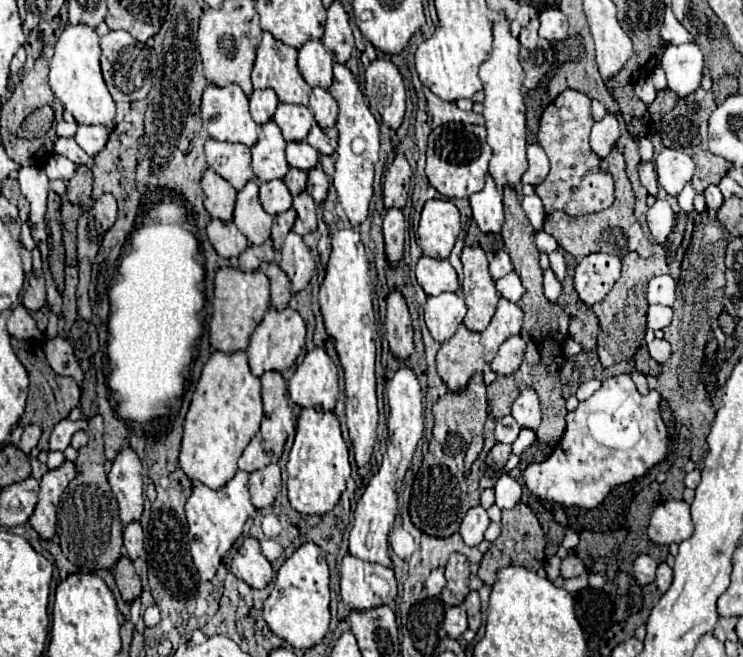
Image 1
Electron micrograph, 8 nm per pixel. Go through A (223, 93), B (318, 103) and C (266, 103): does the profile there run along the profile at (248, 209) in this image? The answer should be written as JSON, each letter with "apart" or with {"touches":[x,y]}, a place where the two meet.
{"A":"apart","B":"apart","C":"apart"}

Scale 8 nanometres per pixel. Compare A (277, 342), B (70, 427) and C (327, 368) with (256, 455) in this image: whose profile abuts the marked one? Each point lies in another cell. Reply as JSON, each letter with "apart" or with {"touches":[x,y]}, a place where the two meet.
{"A":{"touches":[271,369]},"B":"apart","C":{"touches":[289,395]}}

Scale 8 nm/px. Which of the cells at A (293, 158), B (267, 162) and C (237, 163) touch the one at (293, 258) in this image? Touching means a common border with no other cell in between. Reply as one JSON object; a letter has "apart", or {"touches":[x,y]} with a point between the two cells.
{"A":"apart","B":"apart","C":"apart"}

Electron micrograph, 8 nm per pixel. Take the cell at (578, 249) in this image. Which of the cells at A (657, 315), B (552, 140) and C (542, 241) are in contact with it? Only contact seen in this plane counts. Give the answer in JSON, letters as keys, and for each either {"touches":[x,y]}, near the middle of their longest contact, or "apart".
{"A":"apart","B":{"touches":[597,211]},"C":{"touches":[552,237]}}

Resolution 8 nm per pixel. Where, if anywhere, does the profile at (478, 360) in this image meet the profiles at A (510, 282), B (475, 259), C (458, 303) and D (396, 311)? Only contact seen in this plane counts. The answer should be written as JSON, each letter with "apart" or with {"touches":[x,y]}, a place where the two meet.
{"A":{"touches":[508,301]},"B":{"touches":[488,322]},"C":{"touches":[452,334]},"D":"apart"}

